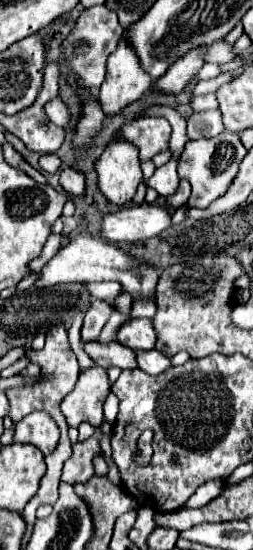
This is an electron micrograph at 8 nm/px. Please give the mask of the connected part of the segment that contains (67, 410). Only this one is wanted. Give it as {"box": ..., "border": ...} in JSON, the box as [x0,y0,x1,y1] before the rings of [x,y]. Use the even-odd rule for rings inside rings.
{"box":[61,366,111,428],"border":[[[91,366],[81,372],[75,388],[63,398],[61,412],[69,426],[77,428],[81,422],[89,422],[95,428],[103,422],[103,402],[111,392],[107,372],[101,366]]]}

